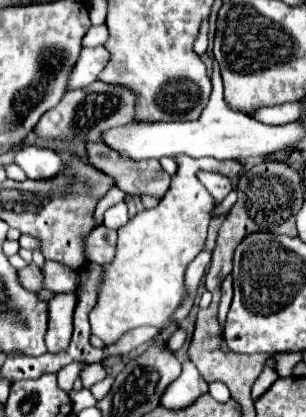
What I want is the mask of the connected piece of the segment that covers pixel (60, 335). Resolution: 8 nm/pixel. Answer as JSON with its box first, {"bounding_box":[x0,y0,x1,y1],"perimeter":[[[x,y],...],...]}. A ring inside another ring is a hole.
{"bounding_box":[45,293,77,353],"perimeter":[[[57,293],[49,299],[49,329],[45,335],[45,345],[49,353],[59,353],[69,345],[69,337],[73,333],[73,311],[77,305],[77,293]]]}

